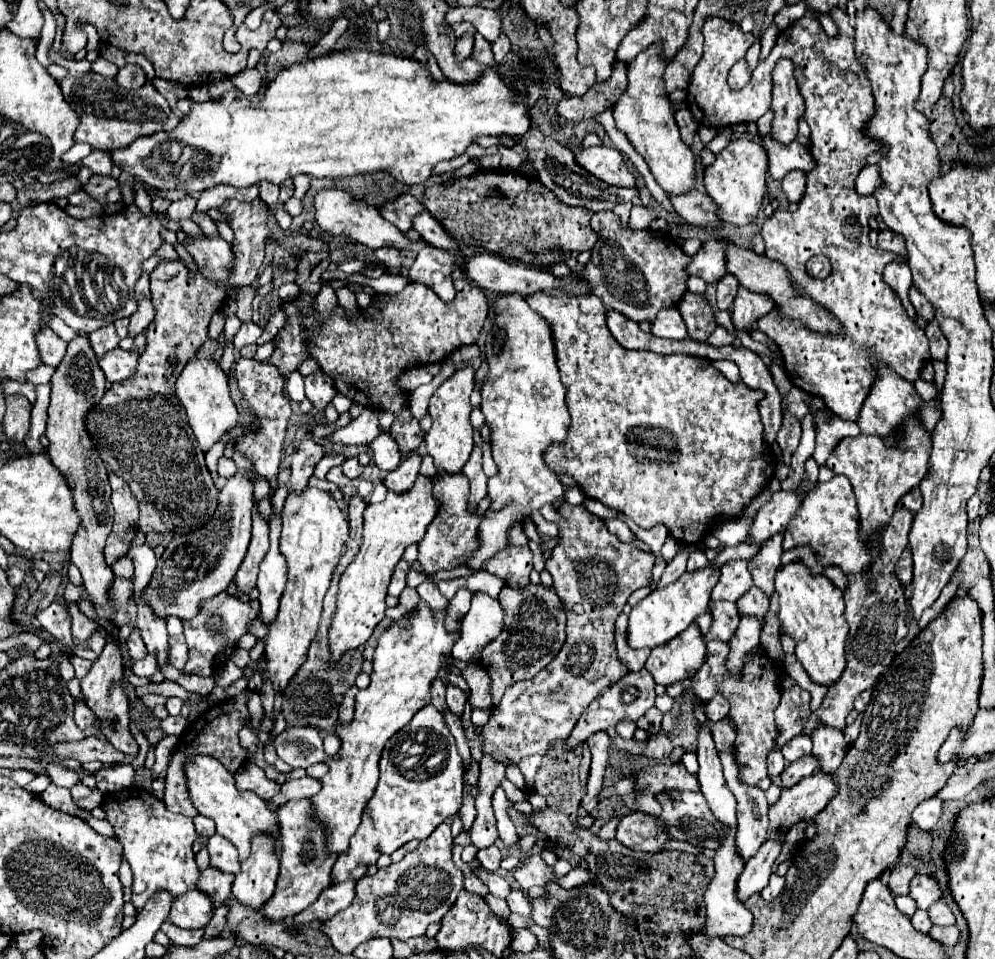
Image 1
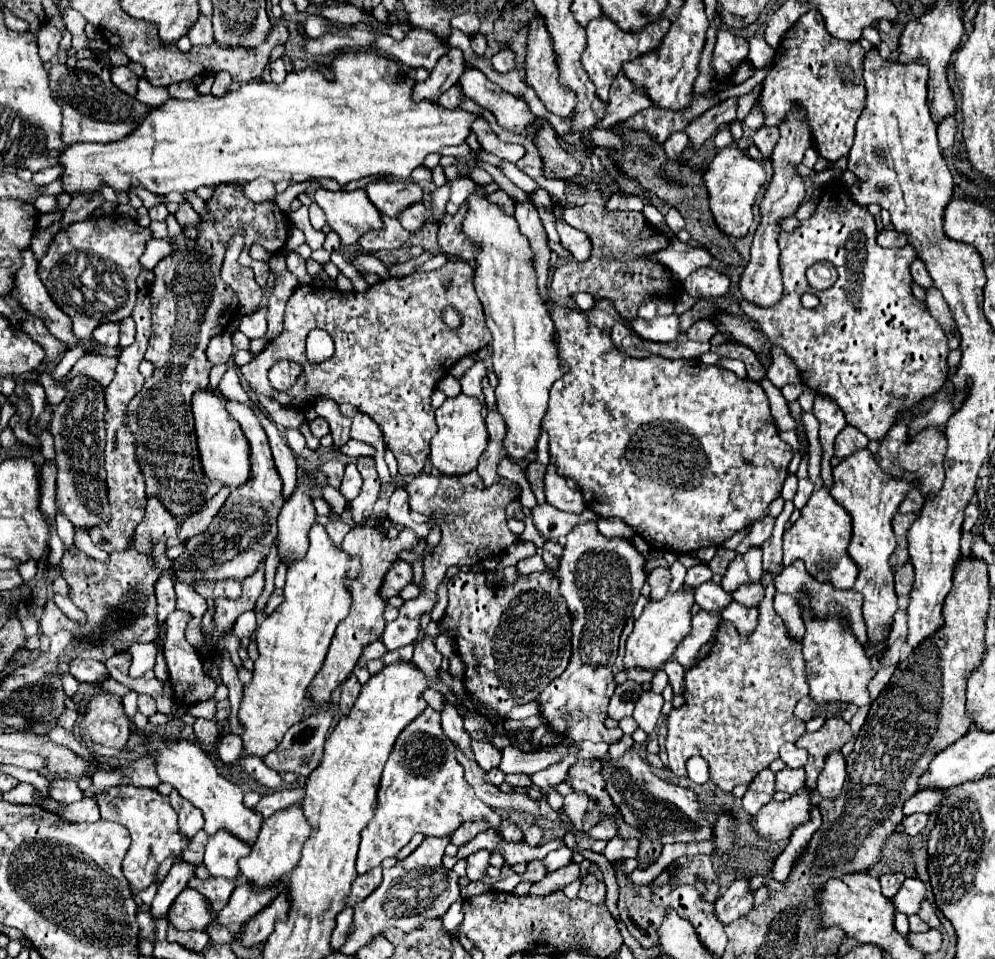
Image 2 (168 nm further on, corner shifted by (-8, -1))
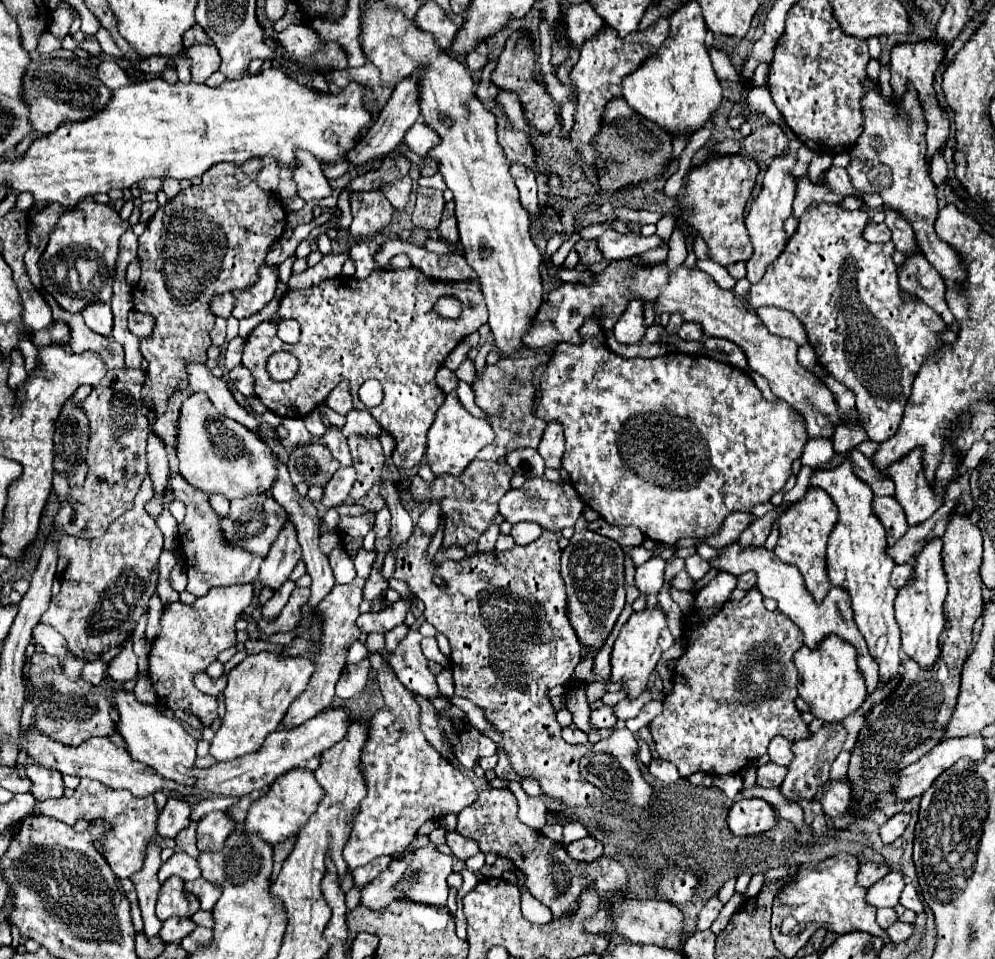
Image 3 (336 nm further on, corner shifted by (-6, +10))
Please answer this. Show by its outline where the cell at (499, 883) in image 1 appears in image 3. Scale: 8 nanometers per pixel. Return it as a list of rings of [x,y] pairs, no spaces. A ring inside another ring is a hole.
[[[447,832],[445,842],[447,842],[447,846],[451,848],[453,856],[459,858],[459,860],[467,860],[469,856],[473,856],[473,854],[479,852],[479,850],[477,850],[477,844],[475,844],[473,840],[461,838],[457,832]]]

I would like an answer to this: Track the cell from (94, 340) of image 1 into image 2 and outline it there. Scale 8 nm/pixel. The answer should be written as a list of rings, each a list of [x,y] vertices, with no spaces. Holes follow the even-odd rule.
[[[103,323],[93,331],[93,339],[107,345],[117,347],[119,345],[119,323]]]

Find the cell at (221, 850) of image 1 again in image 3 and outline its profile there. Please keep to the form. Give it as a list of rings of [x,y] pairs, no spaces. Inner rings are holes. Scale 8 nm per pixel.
[[[209,812],[197,822],[197,848],[217,852],[223,848],[225,838],[237,830],[237,824],[225,812]]]

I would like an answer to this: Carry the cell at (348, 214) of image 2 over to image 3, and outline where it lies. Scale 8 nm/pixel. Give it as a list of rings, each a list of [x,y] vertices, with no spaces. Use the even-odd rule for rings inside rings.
[[[297,150],[297,168],[293,168],[293,180],[297,184],[297,194],[303,200],[325,198],[331,194],[331,186],[321,172],[321,162],[311,156],[311,152]]]

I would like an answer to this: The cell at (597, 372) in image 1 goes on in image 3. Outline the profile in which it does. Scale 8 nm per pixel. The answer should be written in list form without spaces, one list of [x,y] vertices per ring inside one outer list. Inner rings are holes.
[[[587,320],[581,326],[581,336],[583,336],[581,344],[559,344],[555,348],[553,358],[547,364],[547,368],[541,376],[541,382],[539,382],[541,400],[539,400],[539,406],[535,410],[535,416],[545,420],[545,422],[559,420],[563,424],[565,454],[563,454],[561,466],[569,472],[571,484],[577,490],[579,498],[589,508],[599,512],[603,520],[607,520],[609,524],[615,524],[615,526],[637,526],[651,540],[671,546],[679,538],[687,538],[687,536],[705,538],[705,536],[717,532],[723,518],[729,516],[731,512],[749,512],[755,504],[769,502],[769,498],[773,494],[781,492],[781,488],[785,486],[785,482],[791,476],[793,460],[801,458],[803,446],[809,440],[809,436],[805,432],[805,422],[801,420],[801,414],[797,414],[797,424],[795,424],[795,410],[789,408],[789,404],[785,404],[783,400],[767,402],[761,396],[761,390],[749,378],[749,374],[745,374],[739,368],[733,368],[731,364],[719,362],[719,360],[703,356],[703,354],[673,352],[673,354],[665,354],[665,356],[659,356],[659,358],[651,358],[651,360],[641,360],[641,358],[629,358],[627,360],[627,358],[613,354],[607,348],[605,334],[603,334],[601,326],[597,324],[597,320]]]

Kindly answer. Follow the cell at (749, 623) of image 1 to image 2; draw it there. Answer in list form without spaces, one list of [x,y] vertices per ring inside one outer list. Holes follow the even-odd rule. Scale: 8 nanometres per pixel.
[[[731,603],[731,607],[725,611],[723,619],[731,621],[743,637],[749,637],[751,629],[755,627],[755,623],[759,623],[759,615],[757,613],[759,613],[757,609],[747,609],[747,607],[739,605],[739,603]]]

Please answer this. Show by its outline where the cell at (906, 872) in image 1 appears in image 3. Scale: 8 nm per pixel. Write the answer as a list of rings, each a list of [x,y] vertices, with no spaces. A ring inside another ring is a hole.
[[[863,862],[859,866],[859,876],[857,876],[857,882],[863,886],[863,888],[869,888],[873,886],[877,880],[881,880],[885,874],[889,872],[889,866],[887,864],[875,864],[875,862]]]

